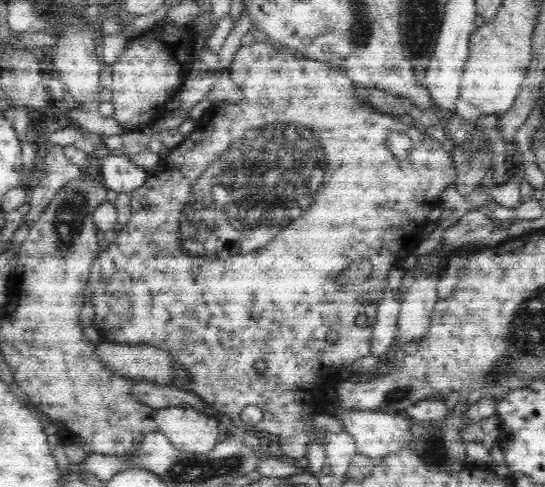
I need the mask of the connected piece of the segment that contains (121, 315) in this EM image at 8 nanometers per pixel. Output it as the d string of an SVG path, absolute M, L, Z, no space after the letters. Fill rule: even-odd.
M256 40L251 45L241 46L237 50L228 70L230 79L242 90L244 99L238 104L227 103L226 101L218 101L211 104L210 109L196 122L195 130L186 135L181 144L170 150L170 156L178 156L178 170L172 172L172 170L168 169L170 176L166 177L161 173L151 173L150 177L152 178L148 182L152 182L152 184L150 186L143 185L136 190L136 194L131 194L131 198L136 199L130 201L130 222L122 228L120 233L116 234L116 238L109 248L106 251L100 251L96 261L92 262L92 270L90 270L90 278L88 278L88 290L86 290L95 306L92 326L98 332L104 332L104 336L114 343L149 344L154 348L176 355L179 364L186 368L186 372L190 376L190 393L200 397L220 414L228 416L237 428L246 428L249 434L254 431L265 430L270 432L274 438L280 439L284 444L294 446L296 454L292 454L292 458L298 459L306 457L306 450L308 450L310 440L319 438L319 442L323 446L326 433L324 431L319 433L312 431L312 425L308 423L308 413L311 413L311 416L323 414L333 391L327 385L333 379L336 384L339 384L347 373L349 365L359 358L364 358L364 356L371 354L371 342L374 324L376 324L378 302L382 300L384 292L388 289L388 272L392 270L392 266L401 264L404 258L412 259L414 248L422 240L420 232L422 232L422 228L424 228L424 224L428 220L430 210L440 205L440 196L448 186L455 182L456 167L454 166L453 156L450 152L444 150L441 145L442 142L432 140L422 131L416 129L415 126L406 126L395 115L378 113L367 102L366 94L368 91L362 88L359 89L359 92L361 92L360 97L365 99L366 105L358 103L355 96L356 85L351 85L351 81L346 80L343 68L337 64L332 66L318 60L297 58L287 50L276 49L270 43ZM390 132L404 132L412 139L414 143L413 149L406 160L394 160L394 156L384 148L384 140L388 138ZM140 198L149 200L148 209L144 209L140 205ZM256 248L264 248L264 266L258 264L258 258L260 258L258 254L262 254L262 250L256 250ZM359 262L370 262L372 264L372 271L367 281L358 286L336 284L336 278L344 270L348 270L352 264L358 264ZM358 314L367 316L367 320L369 320L367 327L358 327L356 325L356 316ZM328 330L334 330L338 335L338 340L333 344L328 342ZM250 404L258 406L263 412L262 419L254 426L248 425L240 419L240 412Z

